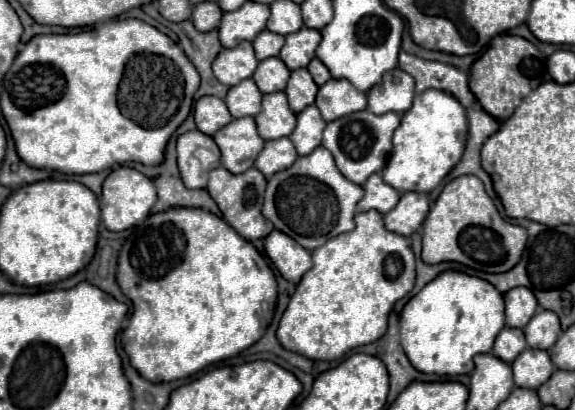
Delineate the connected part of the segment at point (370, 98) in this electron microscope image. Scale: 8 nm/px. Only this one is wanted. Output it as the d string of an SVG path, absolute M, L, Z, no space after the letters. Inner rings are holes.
M395 67L383 75L383 81L367 91L367 109L371 113L405 113L415 95L415 81L403 69Z

